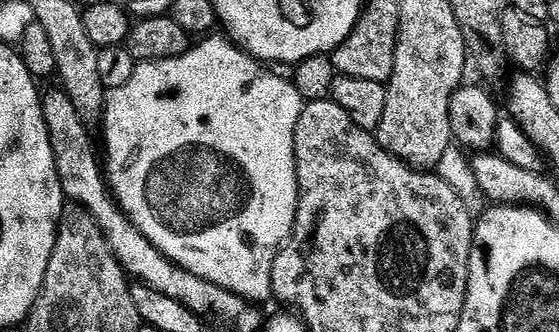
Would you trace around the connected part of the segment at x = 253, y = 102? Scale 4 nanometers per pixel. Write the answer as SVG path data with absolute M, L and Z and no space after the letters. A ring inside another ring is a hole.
M207 35L207 36L204 36L204 37L203 37L203 38L202 38L202 40L200 40L200 41L199 41L199 42L198 42L198 43L195 43L195 44L192 44L192 47L191 47L191 49L190 49L190 51L189 51L189 52L188 52L188 53L186 53L186 54L185 54L185 55L181 55L181 56L180 56L180 57L174 57L174 58L173 58L173 59L161 59L161 60L160 60L160 61L141 61L141 62L138 62L138 64L136 64L136 67L135 67L135 70L134 70L134 71L133 71L133 79L129 79L129 83L125 83L125 87L117 87L117 88L116 88L116 89L112 89L112 90L110 90L110 92L108 92L108 95L107 95L107 99L106 99L106 102L105 102L105 104L104 104L104 106L103 106L103 120L102 120L102 122L101 122L101 130L102 130L102 129L103 129L103 141L104 141L104 143L105 143L105 144L107 144L107 163L106 163L106 159L105 159L105 173L106 173L106 176L107 176L107 177L108 177L108 178L109 178L109 185L110 185L110 188L111 188L111 189L112 189L112 190L113 190L113 196L114 196L114 198L115 198L115 200L116 200L116 202L117 202L117 204L118 204L118 206L119 206L119 208L120 208L120 209L121 209L121 210L122 210L122 211L123 211L123 212L124 212L124 213L126 213L126 214L127 214L127 216L128 216L128 217L130 217L130 218L131 218L131 221L132 221L132 222L133 222L133 223L134 223L134 224L135 224L135 226L136 226L136 227L137 227L137 228L138 228L138 229L140 229L140 231L141 231L141 232L143 232L143 234L145 234L145 236L147 236L147 238L148 238L148 239L150 239L150 241L151 241L151 242L152 242L152 243L153 243L153 244L154 244L154 245L156 245L156 246L157 246L157 247L158 247L158 249L160 249L160 250L161 250L161 251L162 251L162 253L163 253L163 254L164 254L164 255L166 255L166 257L167 257L167 258L168 258L168 259L170 259L170 260L171 260L171 261L173 261L173 262L175 262L175 264L176 264L176 265L178 265L178 266L179 266L179 268L181 268L181 269L188 269L188 271L189 271L189 272L191 272L191 273L192 273L192 274L193 274L193 275L197 275L197 276L198 276L198 277L200 277L200 278L201 278L201 279L205 279L205 280L206 280L206 281L212 281L212 282L213 282L213 283L217 283L217 287L221 287L221 288L222 288L222 289L228 289L228 291L229 291L229 292L231 292L231 293L236 293L236 294L237 294L237 295L238 295L238 297L246 297L246 298L247 298L247 300L248 300L248 301L250 301L250 302L252 302L252 303L260 303L260 302L259 302L259 301L263 301L263 300L265 300L265 299L266 299L266 297L267 297L267 296L268 296L268 297L269 297L269 298L270 298L270 297L271 297L271 296L272 296L272 293L273 293L273 290L272 290L272 287L271 287L271 265L272 265L272 263L273 263L273 262L274 262L274 261L275 261L275 255L276 255L276 253L278 253L278 252L279 252L279 250L280 250L280 249L282 249L282 248L283 248L283 246L284 246L284 244L285 244L285 242L286 242L286 240L287 240L287 238L288 238L288 237L290 237L290 235L291 235L291 230L292 230L292 229L294 229L294 227L295 227L295 212L296 212L296 211L297 211L297 207L298 207L298 206L299 206L299 184L298 184L298 183L297 183L297 171L296 171L296 170L295 170L295 128L296 128L296 127L297 127L297 119L298 119L298 118L299 118L299 116L300 116L300 115L301 115L301 111L302 111L302 110L303 110L303 107L304 107L304 104L305 104L305 102L304 102L304 99L303 99L303 97L302 97L302 95L300 95L300 93L299 93L299 92L298 92L298 91L297 91L297 87L296 87L296 86L295 86L295 83L294 83L294 80L291 80L291 79L288 79L288 78L287 78L287 81L286 81L286 79L285 79L285 78L283 78L283 77L263 77L263 69L264 69L264 66L263 66L263 65L262 65L262 64L260 64L260 62L258 62L258 61L256 61L256 60L255 60L255 58L254 58L254 57L252 57L252 56L251 56L251 54L249 54L249 53L245 53L245 52L243 52L243 50L242 50L242 49L240 49L240 48L239 48L239 46L238 46L238 45L236 45L236 44L235 44L235 42L234 42L234 41L232 41L232 40L230 40L230 39L228 39L228 38L227 38L227 37L226 37L226 36L223 36L223 35L220 35L220 37L215 37L215 36L216 36L216 35ZM193 143L205 143L205 145L211 145L211 147L215 147L215 149L217 149L217 147L219 147L219 149L223 149L223 151L225 151L225 155L227 155L227 159L235 159L235 165L227 165L227 169L225 169L225 173L223 173L223 171L221 171L221 175L219 175L219 177L217 177L217 175L213 175L213 177L211 177L211 175L209 175L209 177L207 177L207 183L205 183L205 185L207 185L207 187L209 187L209 191L205 191L205 189L191 189L191 191L187 191L187 193L185 193L185 201L177 201L177 211L185 211L185 215L187 215L187 213L189 213L189 225L187 225L187 229L183 229L183 223L181 223L181 221L179 221L179 223L177 223L177 219L179 219L179 217L175 217L175 219L173 219L173 221L171 221L171 227L173 227L173 229L171 229L171 233L169 233L169 231L165 231L165 229L163 229L163 227L161 227L161 225L159 225L159 223L157 223L157 221L155 221L155 219L153 219L153 215L151 215L151 211L149 211L149 207L147 207L147 205L149 205L149 201L147 201L147 199L149 199L149 197L147 197L147 191L149 191L149 185L151 185L151 181L153 181L153 173L155 173L155 169L153 169L153 167L155 167L155 165L157 165L157 163L155 163L155 161L157 161L157 159L159 159L159 157L163 157L163 155L167 155L167 153L171 153L171 151L175 151L175 149L179 149L179 147L183 147L183 145L193 145ZM189 195L193 195L193 199L195 199L195 197L197 197L197 199L195 199L195 201L193 201L193 209L187 209L187 207L183 207L183 205L187 205L187 201L189 201L189 199L187 199L187 197L189 197Z

